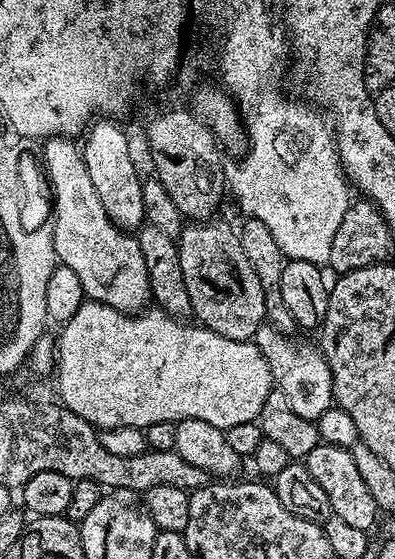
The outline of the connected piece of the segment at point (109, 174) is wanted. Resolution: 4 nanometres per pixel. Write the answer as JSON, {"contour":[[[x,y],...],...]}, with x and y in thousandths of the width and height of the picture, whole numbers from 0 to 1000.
{"contour":[[[248,218],[213,243],[218,249],[215,256],[210,254],[210,275],[230,331],[241,331],[241,345],[251,345],[251,361],[261,365],[261,374],[271,374],[271,388],[281,388],[286,401],[309,413],[337,417],[370,397],[362,370],[362,313],[347,308],[347,292],[337,286],[324,245],[286,220],[294,218]]]}

